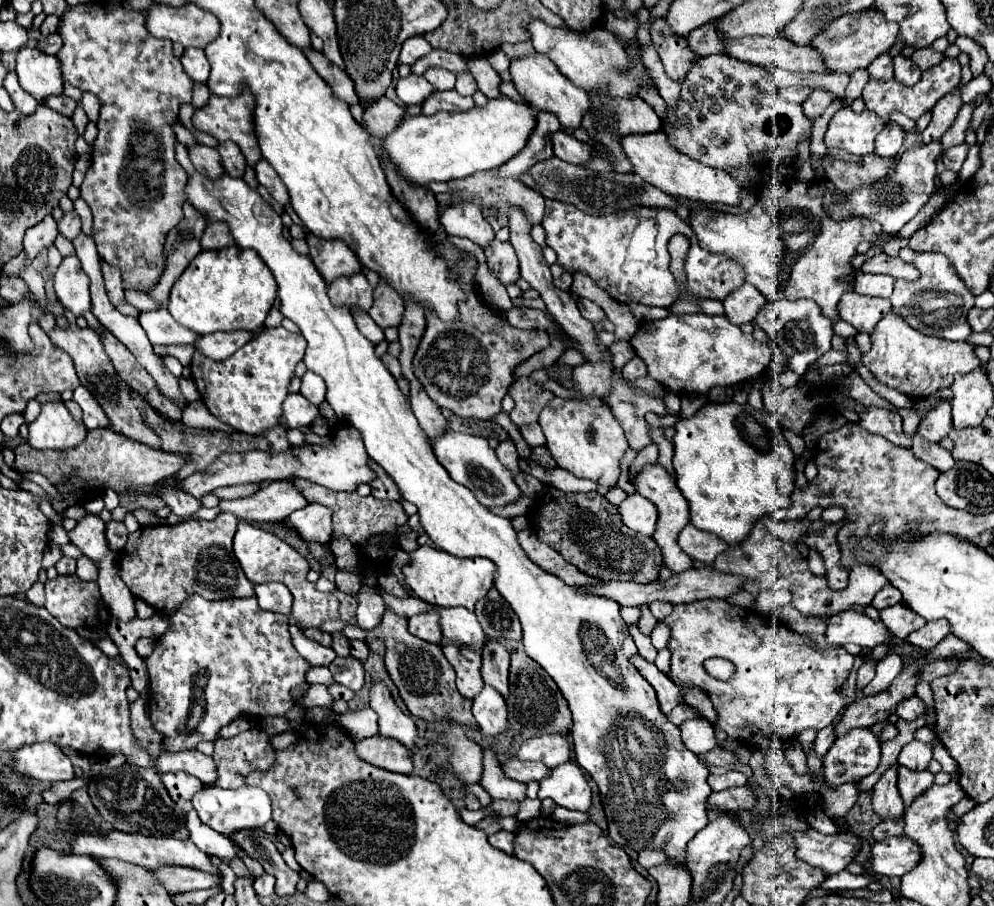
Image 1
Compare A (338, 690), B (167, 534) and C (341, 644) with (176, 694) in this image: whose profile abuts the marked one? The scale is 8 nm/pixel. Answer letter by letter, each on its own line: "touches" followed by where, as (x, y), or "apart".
A: apart
B: touches (208, 598)
C: apart

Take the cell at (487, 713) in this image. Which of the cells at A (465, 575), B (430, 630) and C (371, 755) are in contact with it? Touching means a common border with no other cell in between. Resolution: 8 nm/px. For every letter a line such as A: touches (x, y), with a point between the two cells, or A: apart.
A: apart
B: apart
C: apart

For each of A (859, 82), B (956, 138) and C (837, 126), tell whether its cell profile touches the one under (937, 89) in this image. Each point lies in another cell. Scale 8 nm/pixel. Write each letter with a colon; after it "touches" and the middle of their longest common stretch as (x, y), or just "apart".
A: touches (864, 87)
B: apart
C: touches (875, 114)

